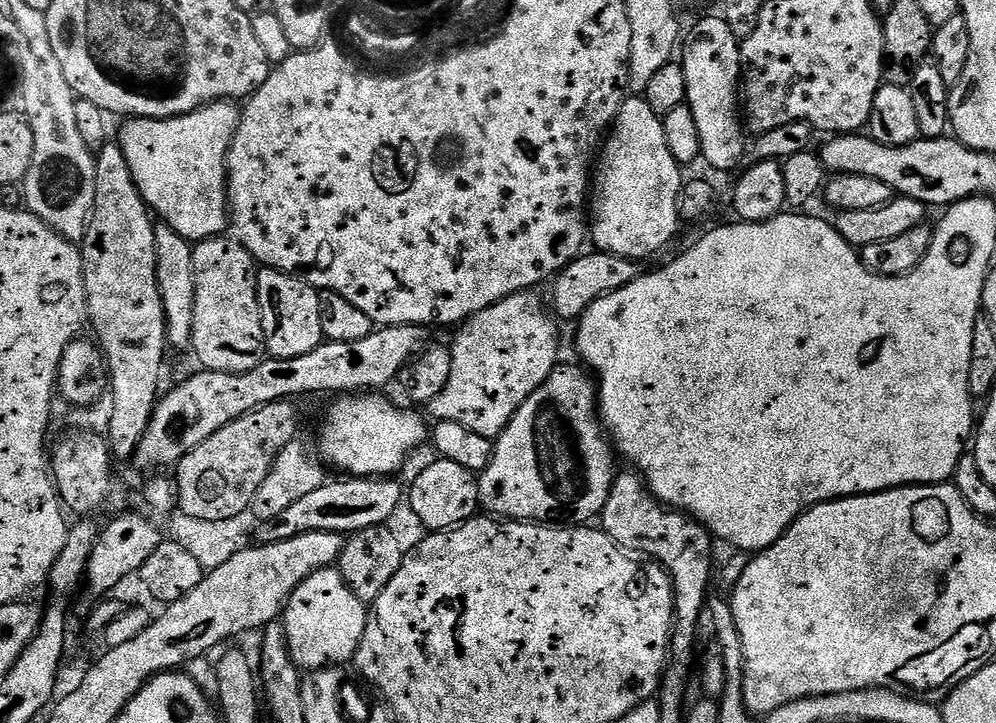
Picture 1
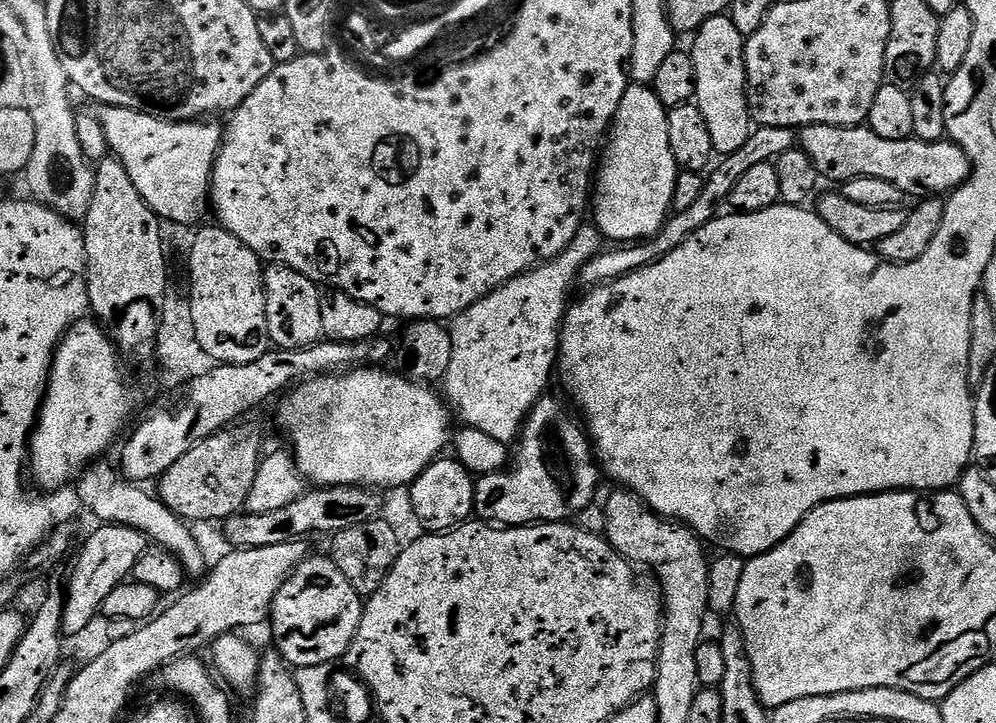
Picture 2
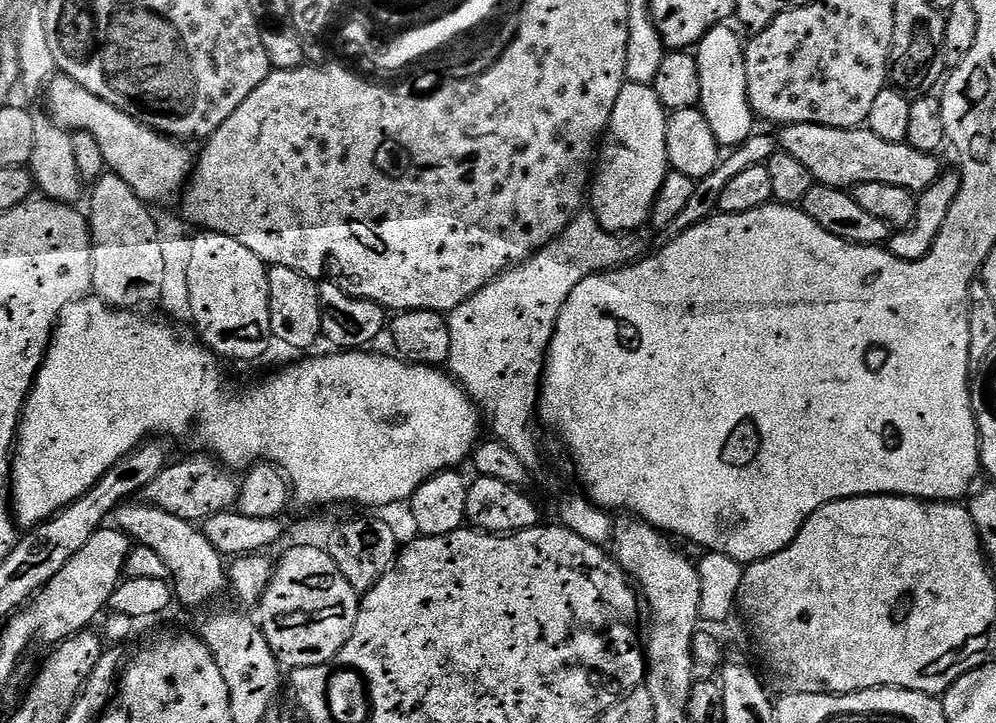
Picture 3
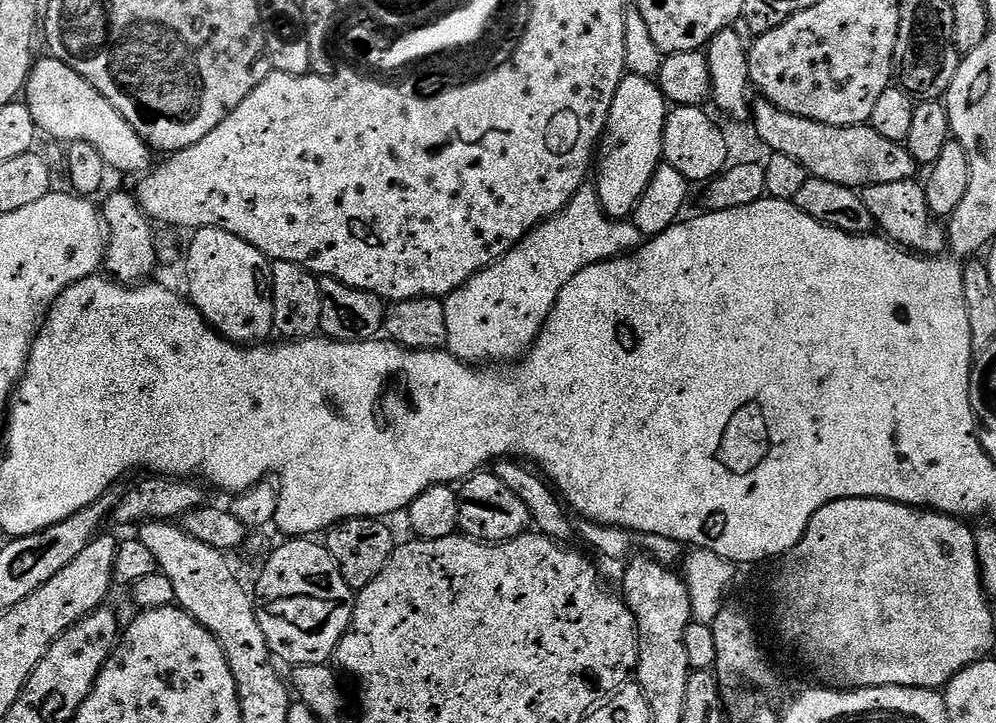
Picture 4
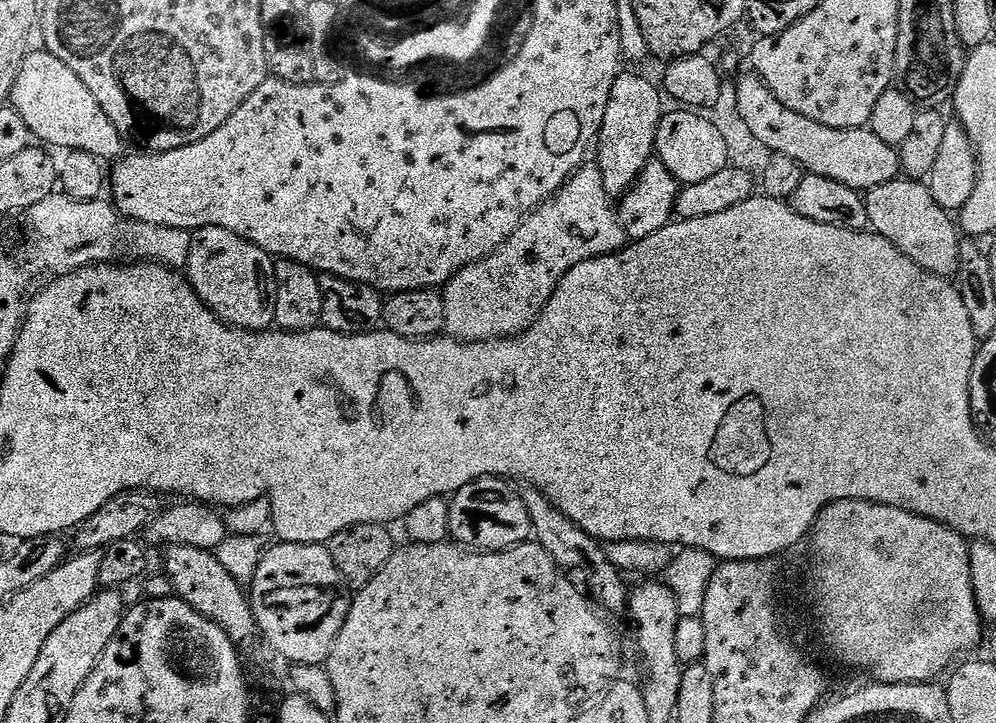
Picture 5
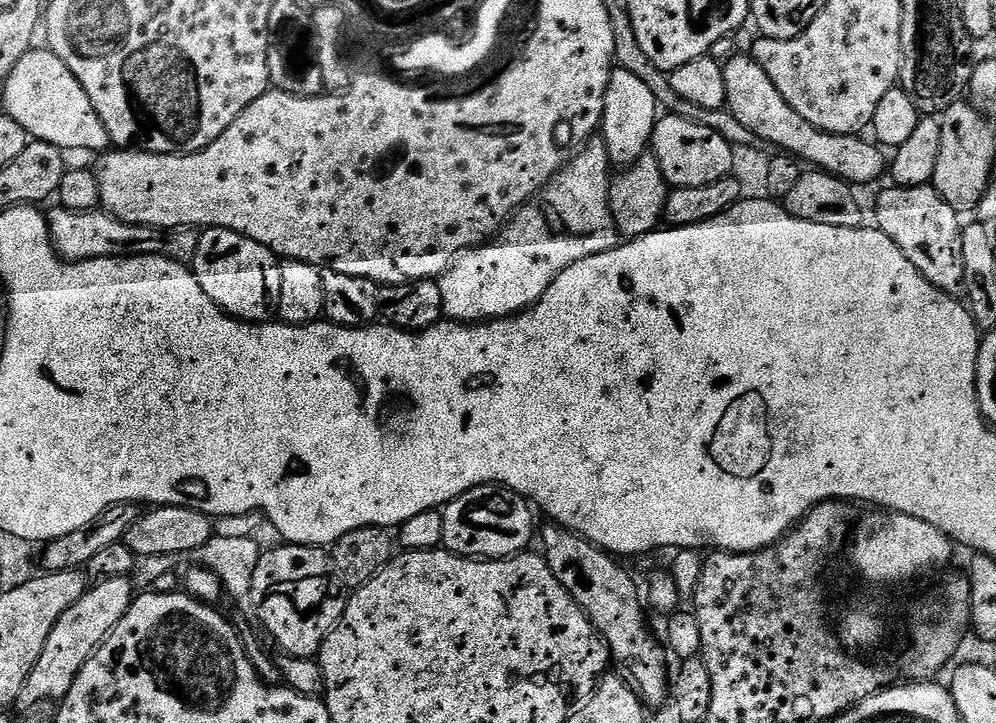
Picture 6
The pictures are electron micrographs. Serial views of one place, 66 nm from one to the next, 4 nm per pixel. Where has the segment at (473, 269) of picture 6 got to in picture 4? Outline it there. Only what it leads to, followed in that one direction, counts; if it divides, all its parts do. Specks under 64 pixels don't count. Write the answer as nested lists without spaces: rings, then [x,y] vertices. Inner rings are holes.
[[[585,186],[574,194],[563,212],[539,224],[533,232],[527,232],[517,244],[489,268],[474,274],[461,288],[443,297],[446,310],[447,351],[473,366],[484,366],[489,362],[516,362],[531,349],[540,337],[540,331],[548,321],[558,294],[586,266],[601,264],[603,260],[617,259],[629,250],[641,247],[640,231],[631,222],[617,222],[605,214],[600,199],[591,187]]]

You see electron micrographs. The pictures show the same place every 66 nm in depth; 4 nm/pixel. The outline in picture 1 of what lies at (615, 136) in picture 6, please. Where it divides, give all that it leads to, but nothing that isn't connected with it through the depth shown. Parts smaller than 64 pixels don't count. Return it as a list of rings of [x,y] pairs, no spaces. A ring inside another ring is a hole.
[[[629,95],[618,110],[602,144],[590,180],[590,240],[599,251],[647,262],[682,227],[682,165],[666,146],[664,121],[643,95]]]

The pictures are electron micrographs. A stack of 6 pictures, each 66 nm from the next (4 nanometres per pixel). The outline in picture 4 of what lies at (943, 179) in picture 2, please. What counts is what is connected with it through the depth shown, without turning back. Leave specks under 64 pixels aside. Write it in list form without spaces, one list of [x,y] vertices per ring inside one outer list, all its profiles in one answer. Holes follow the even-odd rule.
[[[760,98],[751,105],[750,124],[756,129],[757,136],[765,143],[769,153],[787,154],[794,162],[805,168],[809,177],[826,182],[834,182],[838,186],[863,190],[882,182],[902,182],[913,179],[918,165],[909,154],[904,144],[890,142],[890,138],[882,138],[868,124],[859,124],[843,128],[842,126],[826,126],[822,122],[814,122],[810,118],[798,118],[794,114],[786,114],[786,110],[778,110],[769,100]]]

